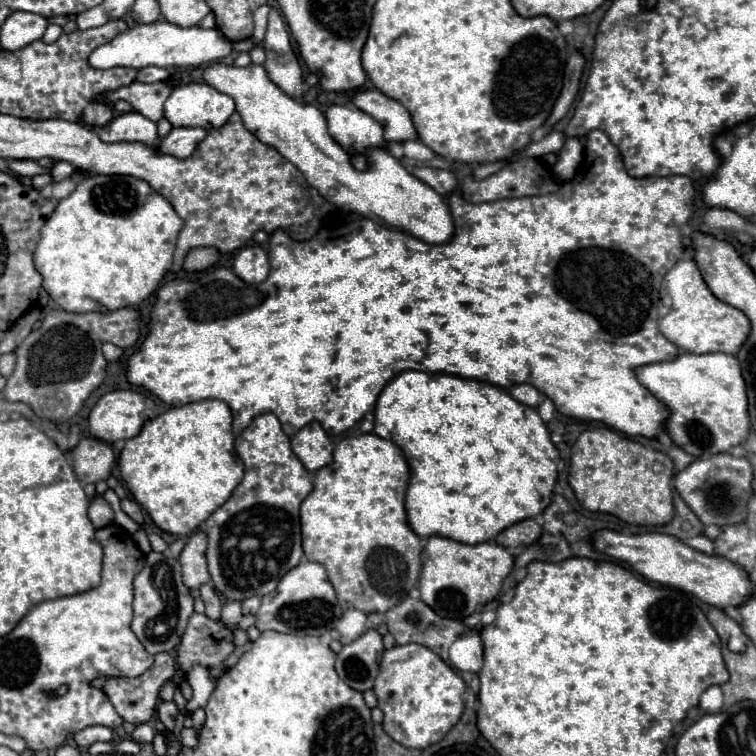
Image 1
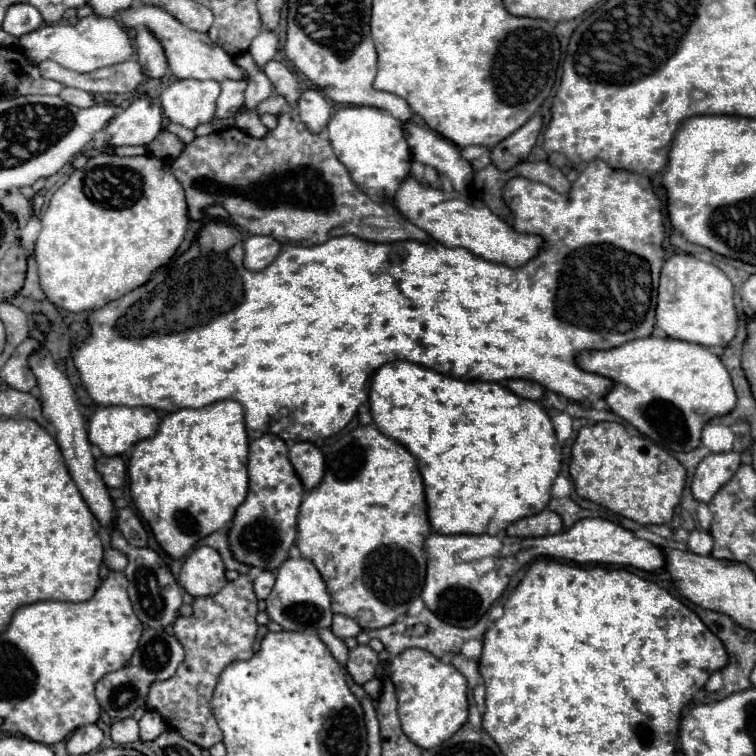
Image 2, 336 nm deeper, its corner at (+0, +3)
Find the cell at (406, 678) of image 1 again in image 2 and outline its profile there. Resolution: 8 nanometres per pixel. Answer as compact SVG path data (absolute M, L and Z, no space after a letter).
M408 648L402 654L392 656L386 662L384 672L396 686L402 730L416 746L440 746L468 720L468 682L452 664L440 662L422 648Z

